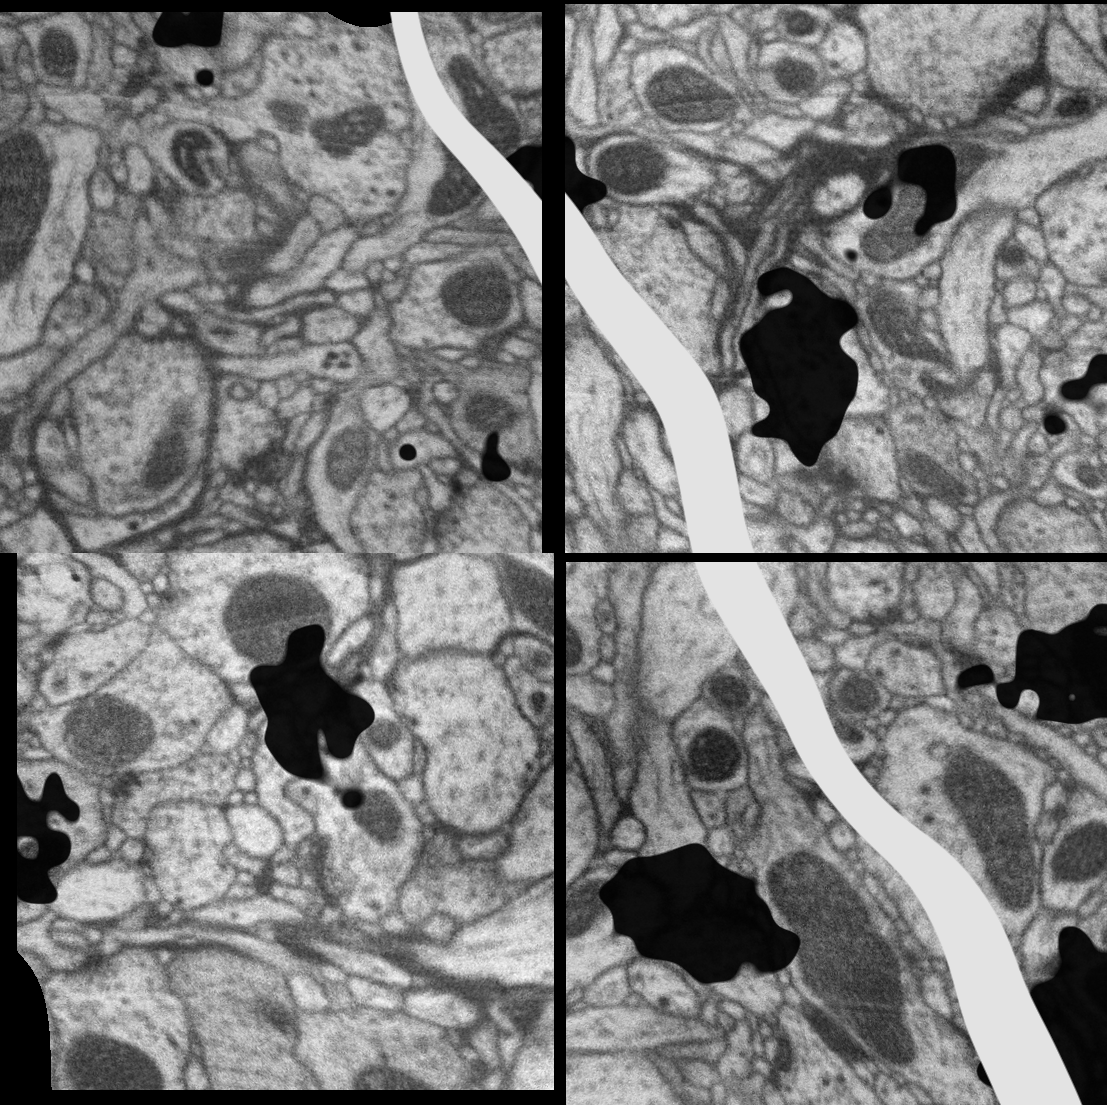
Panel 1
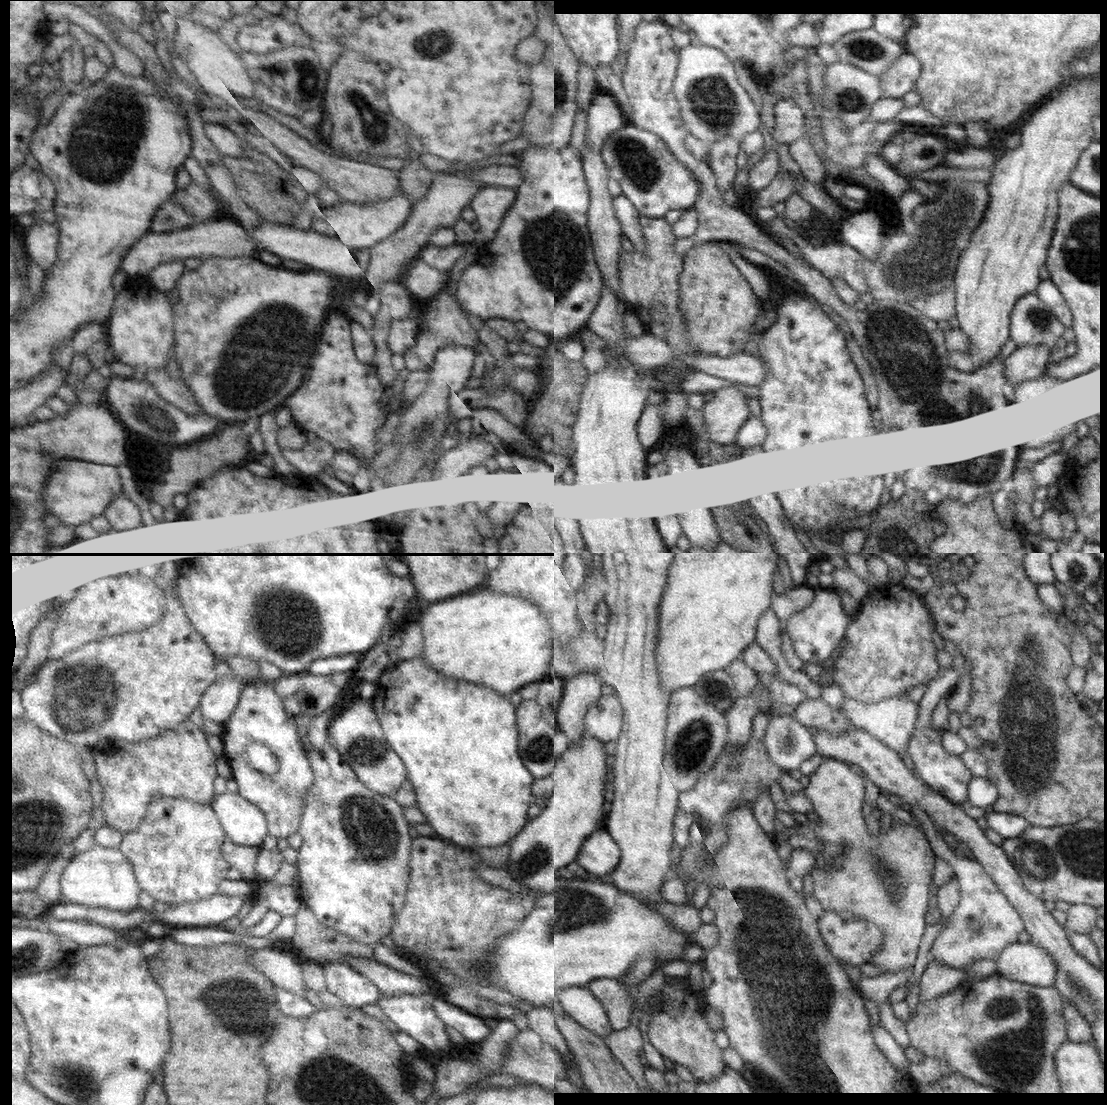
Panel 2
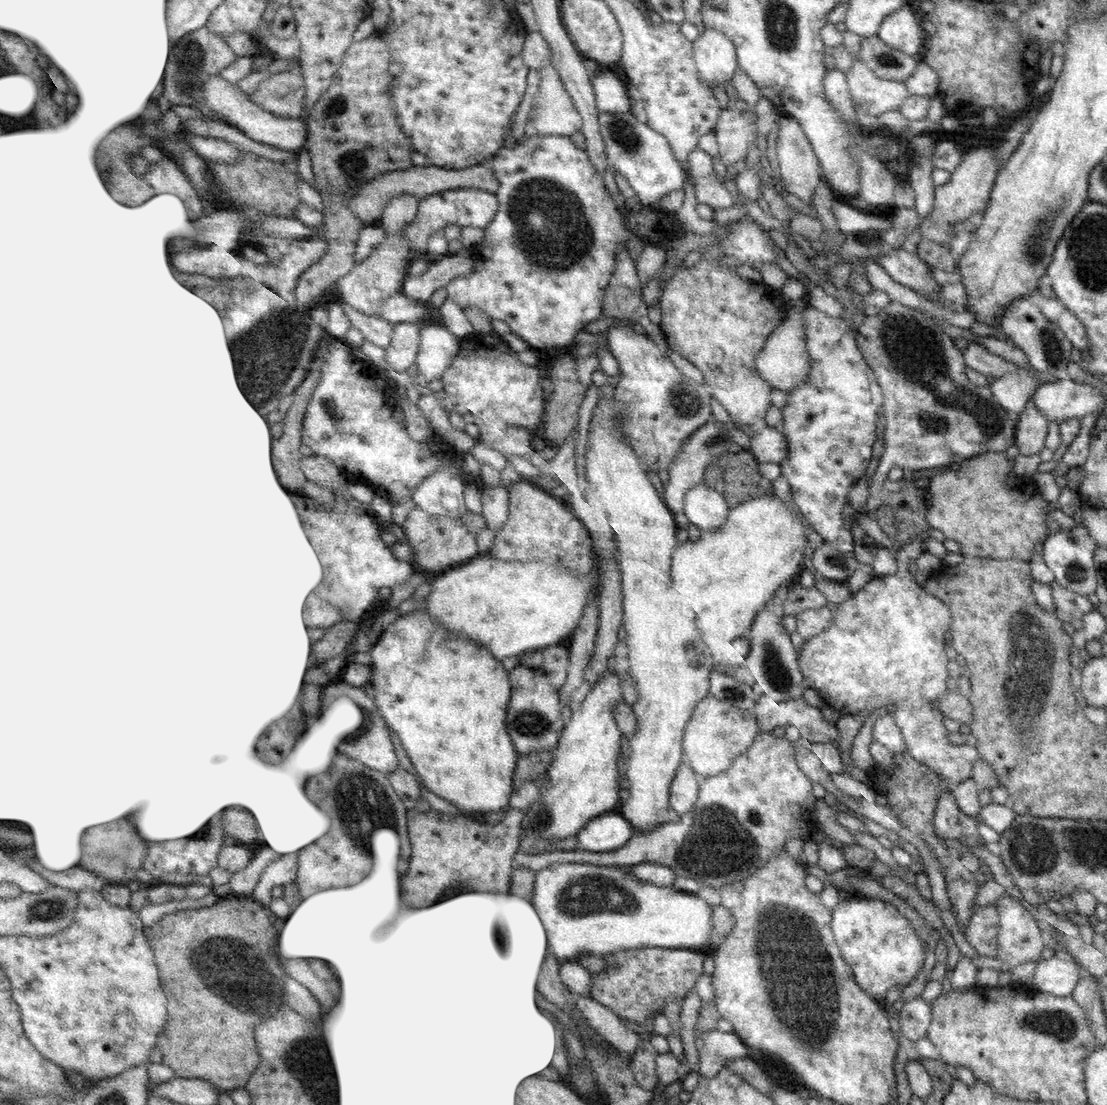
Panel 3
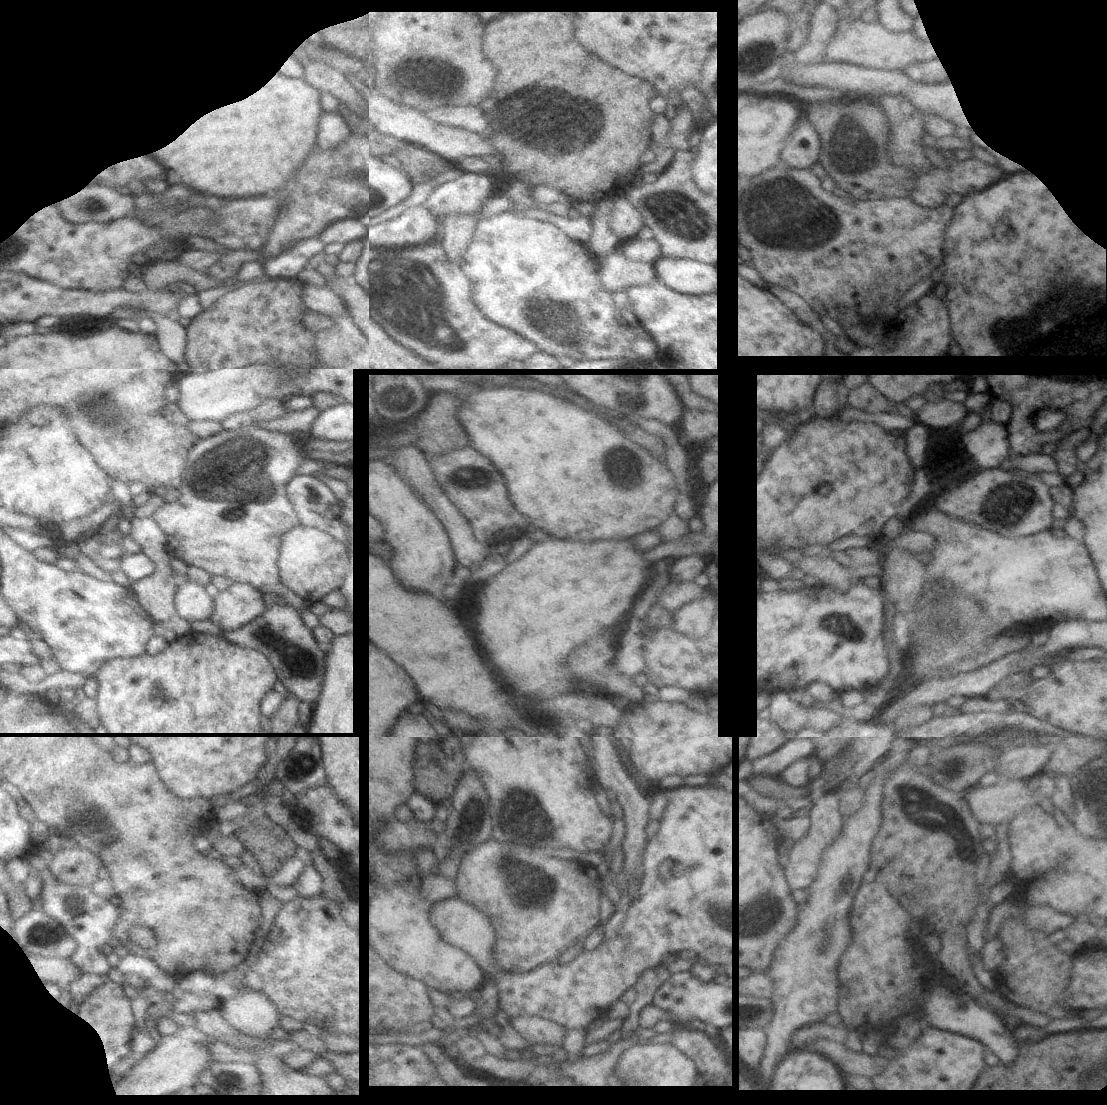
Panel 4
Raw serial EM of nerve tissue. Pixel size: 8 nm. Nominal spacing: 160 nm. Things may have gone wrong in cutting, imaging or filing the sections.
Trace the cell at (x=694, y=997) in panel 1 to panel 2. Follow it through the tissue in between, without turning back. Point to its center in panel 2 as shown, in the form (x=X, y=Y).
(x=579, y=1002)

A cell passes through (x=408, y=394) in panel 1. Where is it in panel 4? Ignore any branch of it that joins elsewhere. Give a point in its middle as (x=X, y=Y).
(x=767, y=738)

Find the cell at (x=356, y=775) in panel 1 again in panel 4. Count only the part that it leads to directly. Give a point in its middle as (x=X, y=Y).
(x=528, y=277)

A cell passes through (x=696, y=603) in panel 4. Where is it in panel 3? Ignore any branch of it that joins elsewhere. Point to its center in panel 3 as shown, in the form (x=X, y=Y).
(x=441, y=495)

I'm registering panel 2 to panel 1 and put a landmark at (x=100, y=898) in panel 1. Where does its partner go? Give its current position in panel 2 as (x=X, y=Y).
(x=78, y=889)

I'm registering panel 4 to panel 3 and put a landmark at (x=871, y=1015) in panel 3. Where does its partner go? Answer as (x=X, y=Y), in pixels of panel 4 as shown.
(x=13, y=413)

